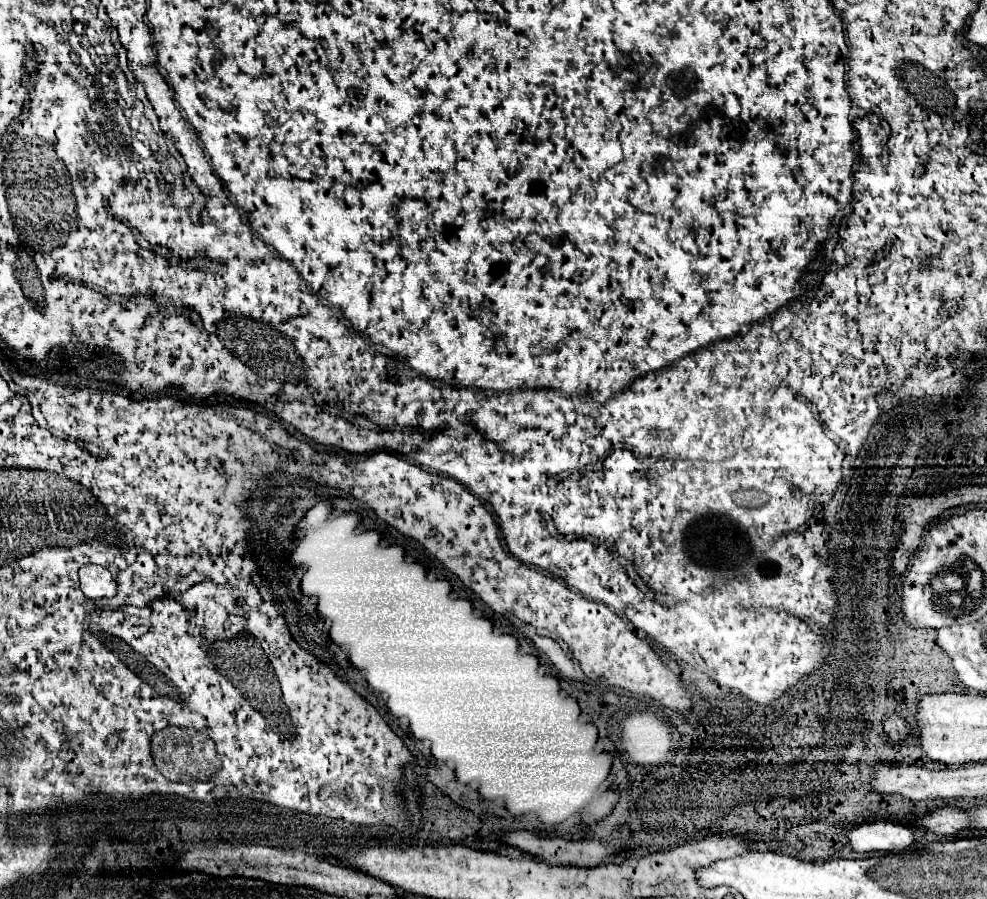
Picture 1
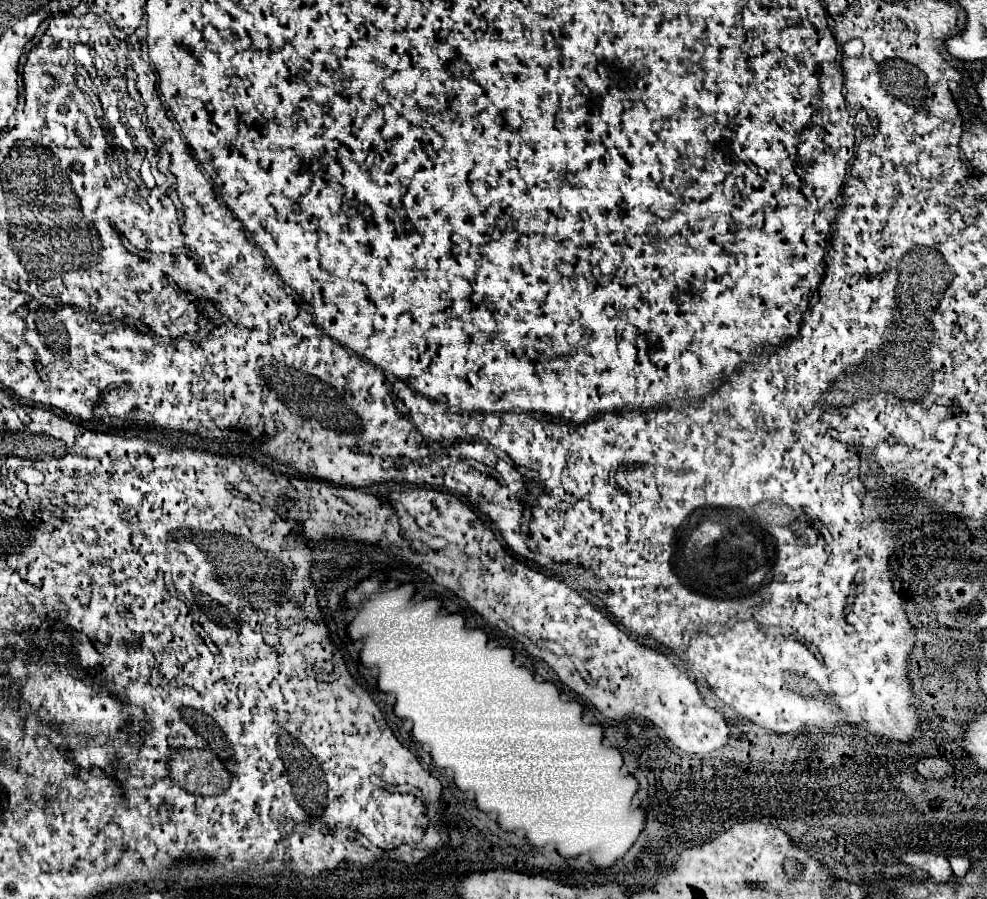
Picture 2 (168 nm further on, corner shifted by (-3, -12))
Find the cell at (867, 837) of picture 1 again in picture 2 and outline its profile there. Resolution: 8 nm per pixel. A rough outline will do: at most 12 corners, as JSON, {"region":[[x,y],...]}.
{"region":[[909,850],[899,860],[925,870],[937,882],[953,874],[947,858]]}

